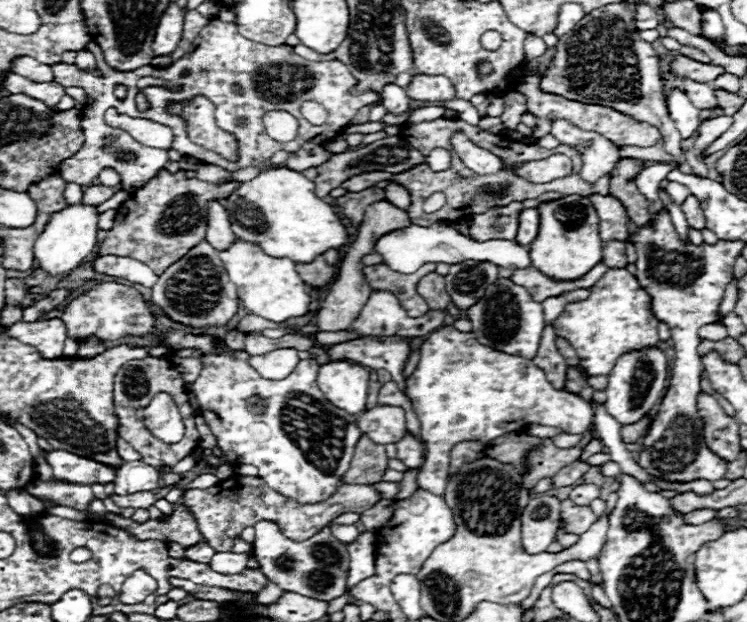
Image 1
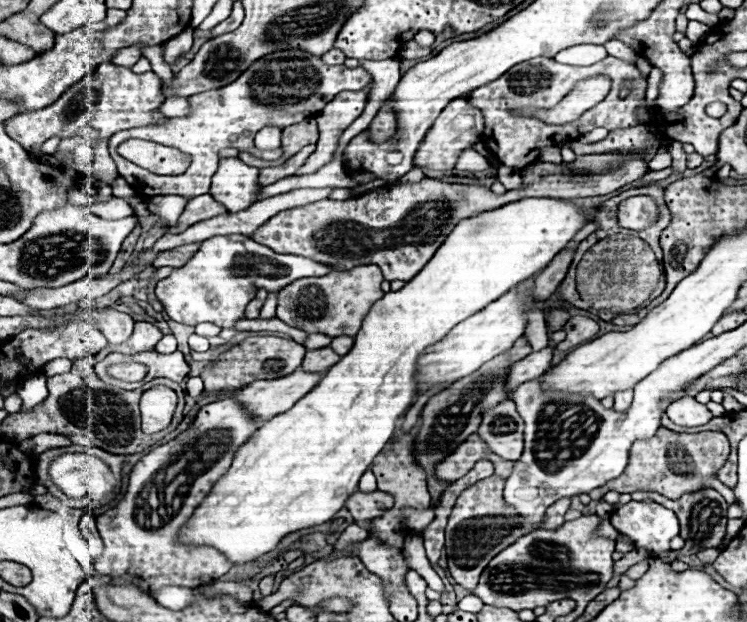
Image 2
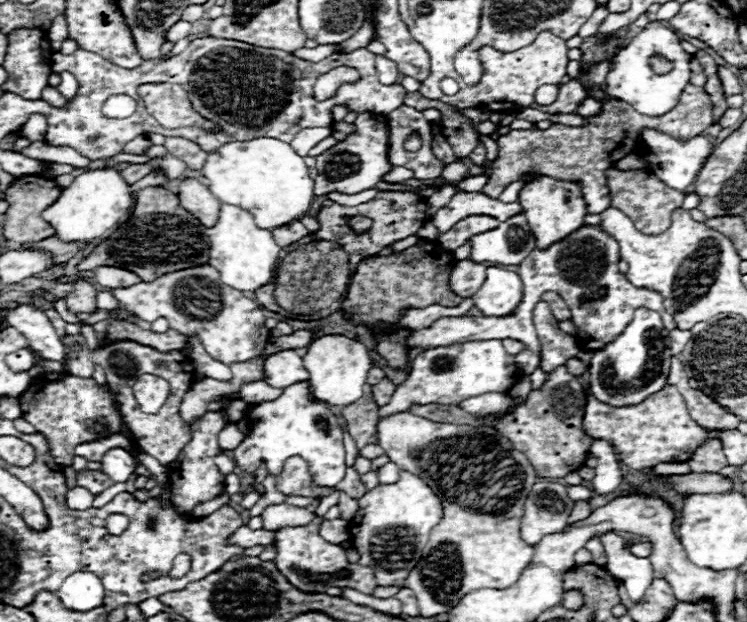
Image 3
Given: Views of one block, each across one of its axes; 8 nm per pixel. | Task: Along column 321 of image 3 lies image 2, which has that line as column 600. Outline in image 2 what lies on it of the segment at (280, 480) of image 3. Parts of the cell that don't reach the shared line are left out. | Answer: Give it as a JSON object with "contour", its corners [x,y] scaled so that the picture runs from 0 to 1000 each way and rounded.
{"contour":[[[884,688],[876,704],[851,707],[843,720],[843,736],[841,736],[838,756],[827,768],[822,768],[822,775],[811,775],[809,781],[793,788],[790,801],[801,804],[817,788],[825,788],[830,794],[846,794],[846,791],[862,788],[862,791],[881,791],[881,794],[886,794],[897,804],[908,804],[913,794],[921,794],[921,791],[929,791],[929,788],[942,788],[945,785],[942,768],[956,768],[961,762],[961,756],[969,749],[972,736],[975,736],[975,704],[967,695],[908,698],[908,695],[900,695],[894,688]]]}

